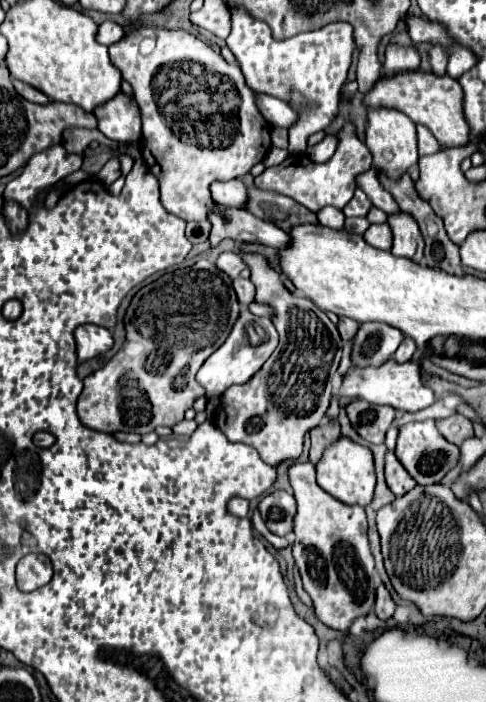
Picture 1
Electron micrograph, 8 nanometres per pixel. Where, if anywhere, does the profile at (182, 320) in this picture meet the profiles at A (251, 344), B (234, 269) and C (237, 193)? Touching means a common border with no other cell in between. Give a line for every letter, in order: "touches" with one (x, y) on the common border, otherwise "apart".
A: touches (213, 352)
B: touches (222, 270)
C: apart

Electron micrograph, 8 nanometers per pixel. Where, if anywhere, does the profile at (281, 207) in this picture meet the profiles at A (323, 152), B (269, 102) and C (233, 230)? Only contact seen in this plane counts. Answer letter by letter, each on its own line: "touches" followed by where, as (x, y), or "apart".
A: apart
B: apart
C: touches (265, 220)

